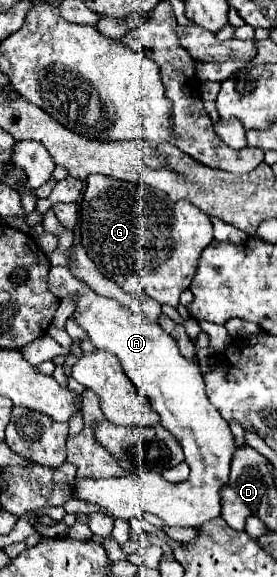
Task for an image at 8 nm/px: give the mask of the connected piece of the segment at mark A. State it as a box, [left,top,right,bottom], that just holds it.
[49,267,235,527]

